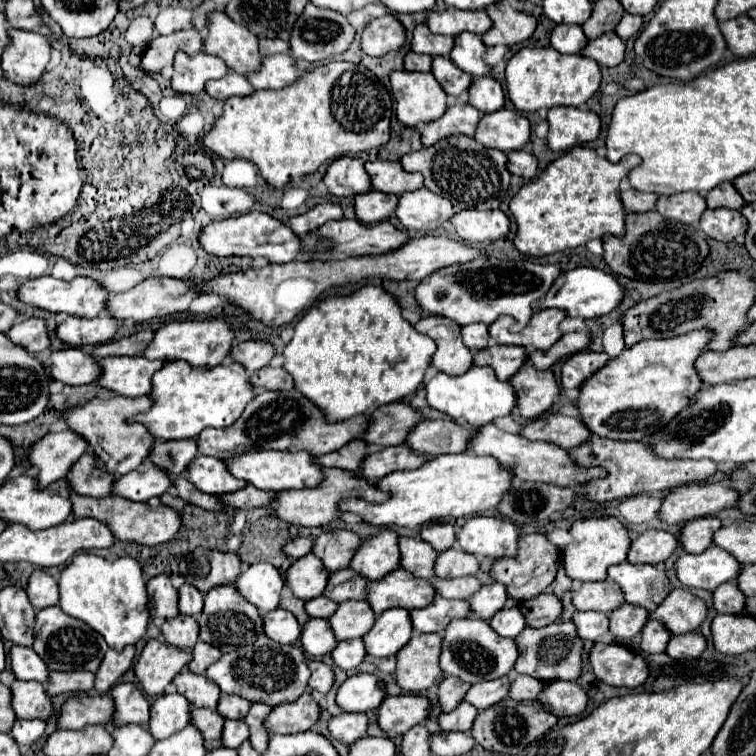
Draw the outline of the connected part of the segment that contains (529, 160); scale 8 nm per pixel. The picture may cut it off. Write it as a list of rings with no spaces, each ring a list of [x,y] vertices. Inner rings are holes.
[[[521,149],[517,153],[509,153],[507,169],[513,175],[519,175],[519,177],[525,177],[525,179],[533,179],[533,177],[537,177],[537,159],[531,153]]]

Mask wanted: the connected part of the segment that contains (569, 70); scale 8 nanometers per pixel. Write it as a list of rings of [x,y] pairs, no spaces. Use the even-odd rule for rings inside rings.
[[[525,47],[507,63],[507,91],[509,99],[519,111],[539,111],[557,105],[579,107],[591,99],[601,87],[601,71],[597,61],[585,59],[581,55],[563,55],[555,49],[545,47]]]

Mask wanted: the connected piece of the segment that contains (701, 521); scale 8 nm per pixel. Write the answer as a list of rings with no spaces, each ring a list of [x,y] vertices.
[[[699,517],[689,521],[681,531],[681,545],[687,553],[703,553],[713,543],[713,533],[721,529],[719,517]]]

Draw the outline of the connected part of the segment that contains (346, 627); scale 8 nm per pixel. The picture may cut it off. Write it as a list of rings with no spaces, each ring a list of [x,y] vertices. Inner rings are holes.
[[[343,601],[329,623],[339,641],[357,639],[371,631],[375,625],[375,613],[367,601]]]

